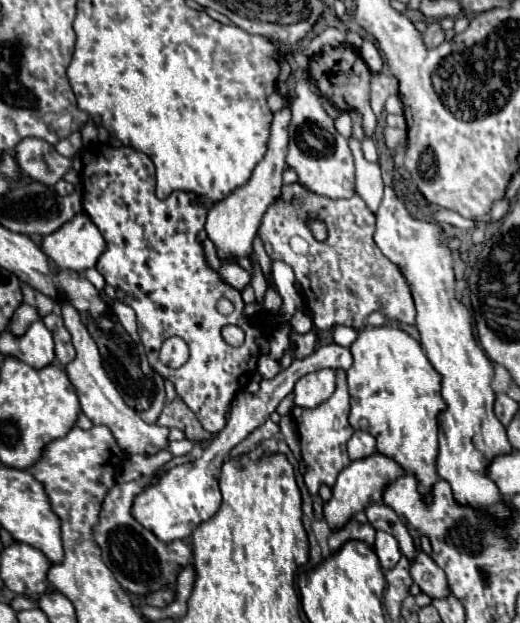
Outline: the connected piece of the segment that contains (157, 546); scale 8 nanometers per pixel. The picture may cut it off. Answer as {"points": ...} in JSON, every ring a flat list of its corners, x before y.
{"points":[[141,476,139,480,125,482,125,484,115,484,99,510,99,522,93,526,93,536,97,546,101,548,101,558,105,566,113,572,115,580,131,594,145,596,147,592,155,592,165,588,167,584,173,582,175,574,179,572,179,566,187,566,193,560,191,546,187,546,181,540,175,542,161,542,157,536,141,526,133,516,131,516,131,504,137,494,141,494,147,486,155,484,159,476]]}

